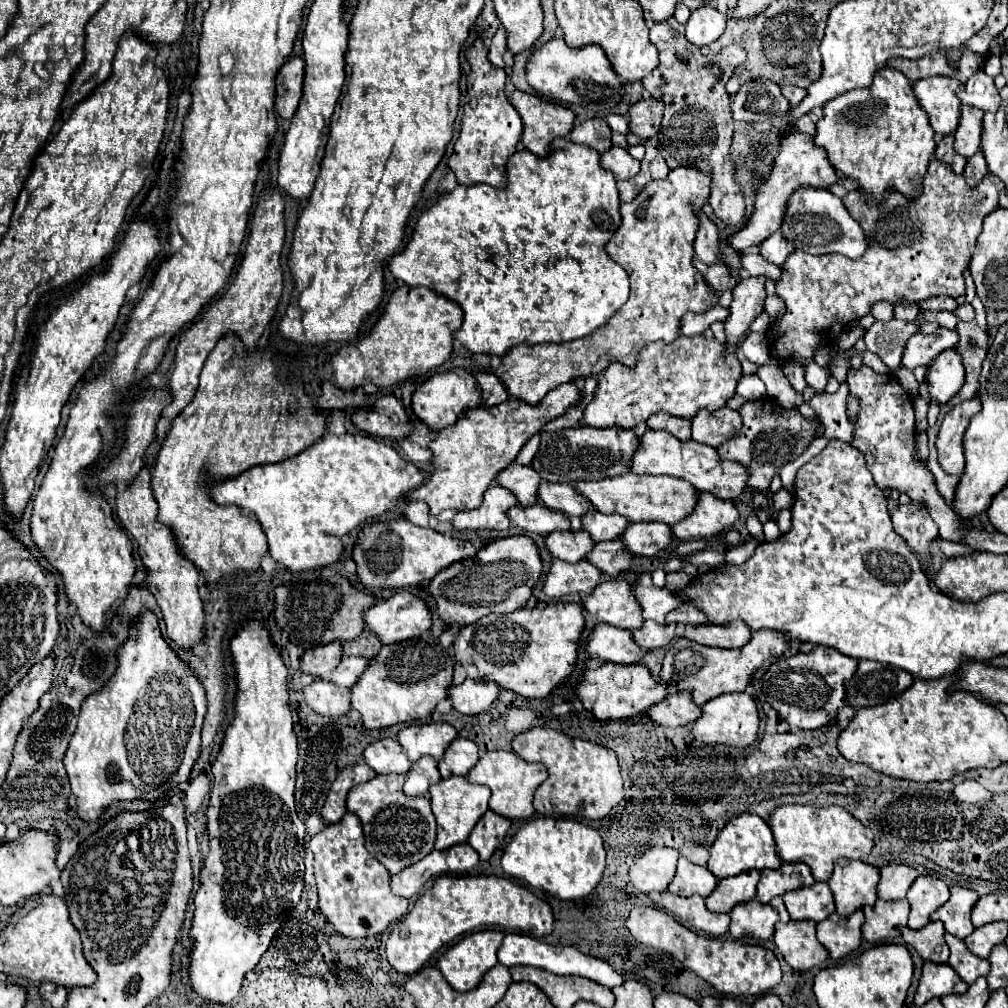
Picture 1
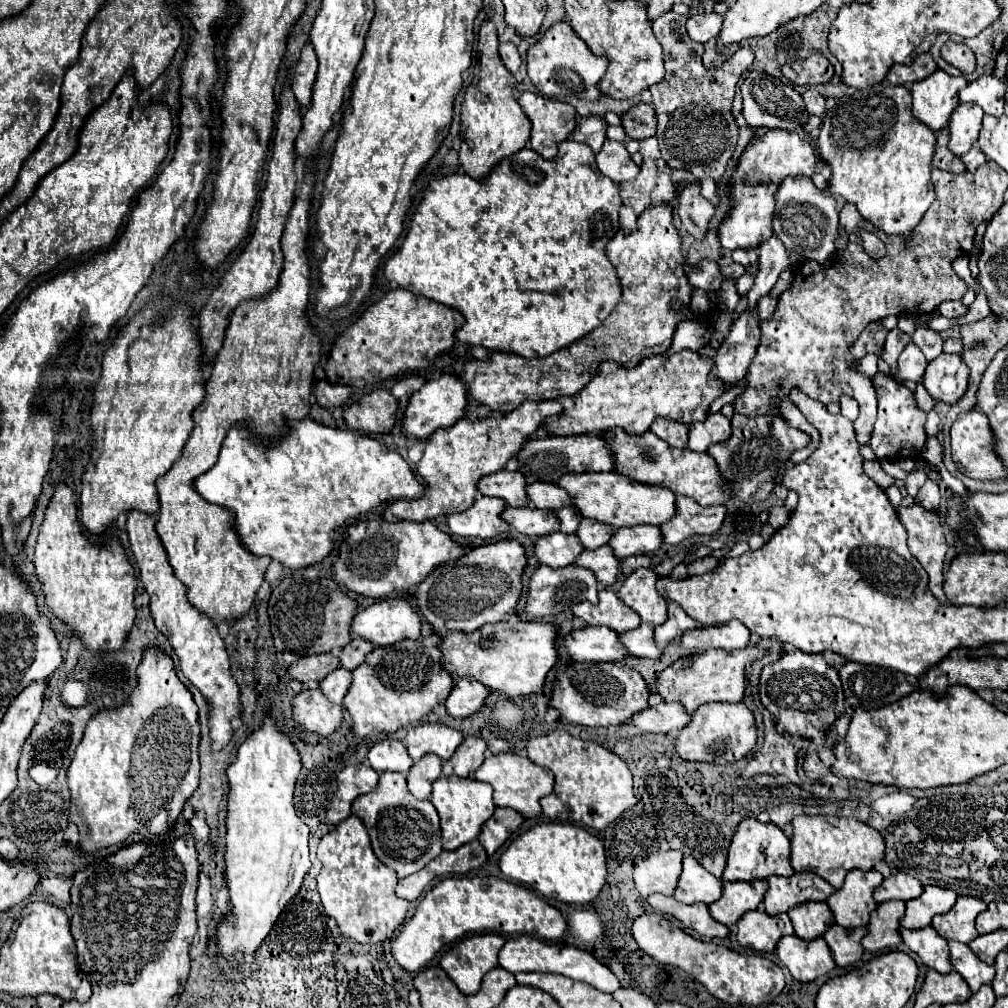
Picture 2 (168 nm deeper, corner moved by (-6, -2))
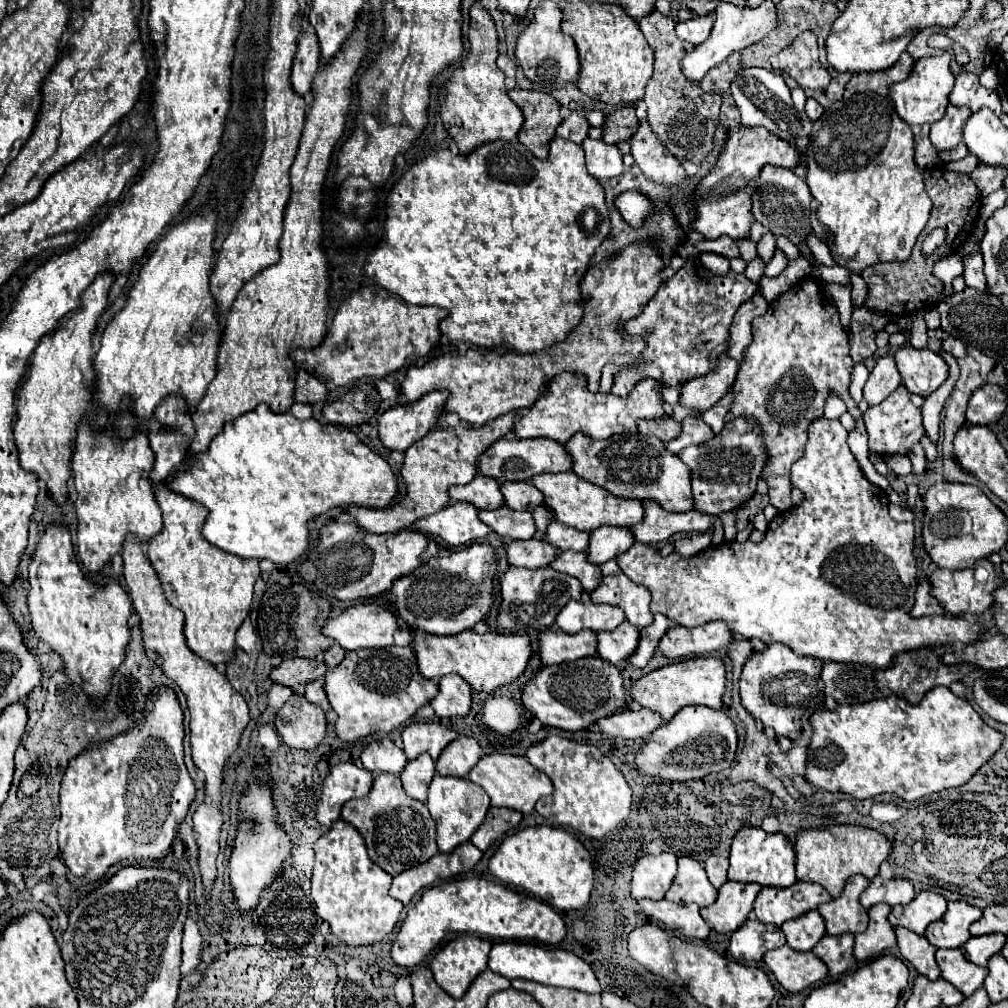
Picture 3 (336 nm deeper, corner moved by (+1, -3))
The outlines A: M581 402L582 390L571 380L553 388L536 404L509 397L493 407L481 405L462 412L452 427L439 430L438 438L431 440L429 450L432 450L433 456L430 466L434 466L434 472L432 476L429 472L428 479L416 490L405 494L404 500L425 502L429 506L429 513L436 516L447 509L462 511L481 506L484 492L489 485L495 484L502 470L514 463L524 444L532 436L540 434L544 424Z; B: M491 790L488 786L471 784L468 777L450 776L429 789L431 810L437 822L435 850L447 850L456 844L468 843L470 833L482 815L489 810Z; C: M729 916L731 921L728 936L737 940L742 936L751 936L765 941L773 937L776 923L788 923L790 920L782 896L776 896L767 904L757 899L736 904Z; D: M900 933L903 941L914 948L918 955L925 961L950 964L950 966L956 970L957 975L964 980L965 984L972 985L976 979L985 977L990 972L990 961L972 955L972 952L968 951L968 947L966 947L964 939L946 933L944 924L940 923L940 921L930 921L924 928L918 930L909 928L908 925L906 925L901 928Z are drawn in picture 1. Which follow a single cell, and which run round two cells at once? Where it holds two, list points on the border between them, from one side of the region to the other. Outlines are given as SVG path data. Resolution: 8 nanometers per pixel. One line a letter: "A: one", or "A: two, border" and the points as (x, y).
A: one
B: one
C: one
D: two, border (945, 932), (944, 941), (948, 948), (948, 962)

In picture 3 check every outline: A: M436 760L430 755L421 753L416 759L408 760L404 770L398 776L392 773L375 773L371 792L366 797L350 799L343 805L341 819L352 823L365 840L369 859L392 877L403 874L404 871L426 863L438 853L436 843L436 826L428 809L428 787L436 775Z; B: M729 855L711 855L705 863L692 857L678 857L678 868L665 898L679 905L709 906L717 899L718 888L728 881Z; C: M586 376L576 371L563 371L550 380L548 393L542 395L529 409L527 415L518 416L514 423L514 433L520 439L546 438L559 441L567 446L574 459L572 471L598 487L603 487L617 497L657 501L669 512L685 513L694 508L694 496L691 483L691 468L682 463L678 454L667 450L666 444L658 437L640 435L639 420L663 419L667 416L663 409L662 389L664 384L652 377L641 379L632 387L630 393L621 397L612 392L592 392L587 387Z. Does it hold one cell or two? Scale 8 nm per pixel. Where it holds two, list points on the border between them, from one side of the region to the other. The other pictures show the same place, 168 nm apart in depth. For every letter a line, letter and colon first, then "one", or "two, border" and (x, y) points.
A: two, border (399, 776), (402, 790), (408, 796), (425, 803)
B: two, border (702, 863), (708, 880), (717, 888)
C: two, border (637, 432), (617, 433), (608, 438), (593, 438), (579, 430), (564, 443)

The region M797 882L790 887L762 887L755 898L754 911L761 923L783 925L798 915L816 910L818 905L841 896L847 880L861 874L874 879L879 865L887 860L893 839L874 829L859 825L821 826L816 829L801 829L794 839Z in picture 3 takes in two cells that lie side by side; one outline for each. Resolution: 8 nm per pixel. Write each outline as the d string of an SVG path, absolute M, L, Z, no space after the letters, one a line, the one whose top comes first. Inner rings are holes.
M832 825L801 829L796 833L793 844L797 880L819 883L832 898L836 898L841 896L851 876L861 874L870 880L876 877L879 865L887 860L892 850L893 839L859 825Z
M797 881L790 887L762 887L755 898L754 911L761 923L775 926L783 925L790 919L796 919L798 915L807 914L807 911L816 910L818 905L831 901L829 892L815 882Z

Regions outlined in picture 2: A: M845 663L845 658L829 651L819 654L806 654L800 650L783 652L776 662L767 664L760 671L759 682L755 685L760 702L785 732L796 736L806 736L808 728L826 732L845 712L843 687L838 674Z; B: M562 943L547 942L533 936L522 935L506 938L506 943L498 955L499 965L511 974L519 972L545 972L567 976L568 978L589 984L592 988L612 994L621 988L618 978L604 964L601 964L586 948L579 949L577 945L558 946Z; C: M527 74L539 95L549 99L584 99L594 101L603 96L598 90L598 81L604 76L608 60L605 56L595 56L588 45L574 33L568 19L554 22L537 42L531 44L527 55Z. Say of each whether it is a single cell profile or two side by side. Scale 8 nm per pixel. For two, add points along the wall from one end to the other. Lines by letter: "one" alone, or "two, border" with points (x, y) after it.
A: one
B: one
C: one

